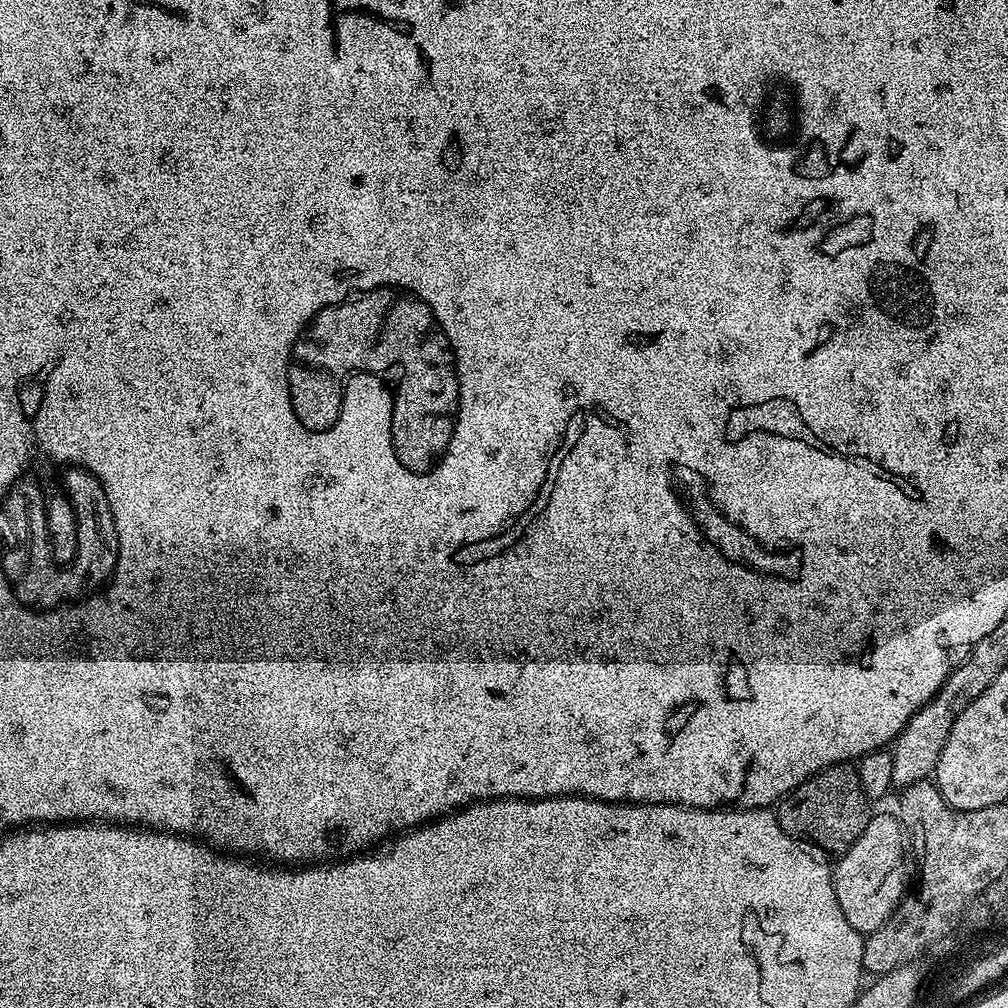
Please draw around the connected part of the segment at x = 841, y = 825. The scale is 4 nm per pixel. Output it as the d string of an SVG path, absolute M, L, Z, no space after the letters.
M845 762L823 768L802 782L793 792L780 799L774 811L782 830L786 830L790 838L825 857L839 858L846 854L846 850L850 850L850 846L854 846L854 842L858 842L862 830L866 830L870 819L868 807L870 801L862 790L855 767Z

